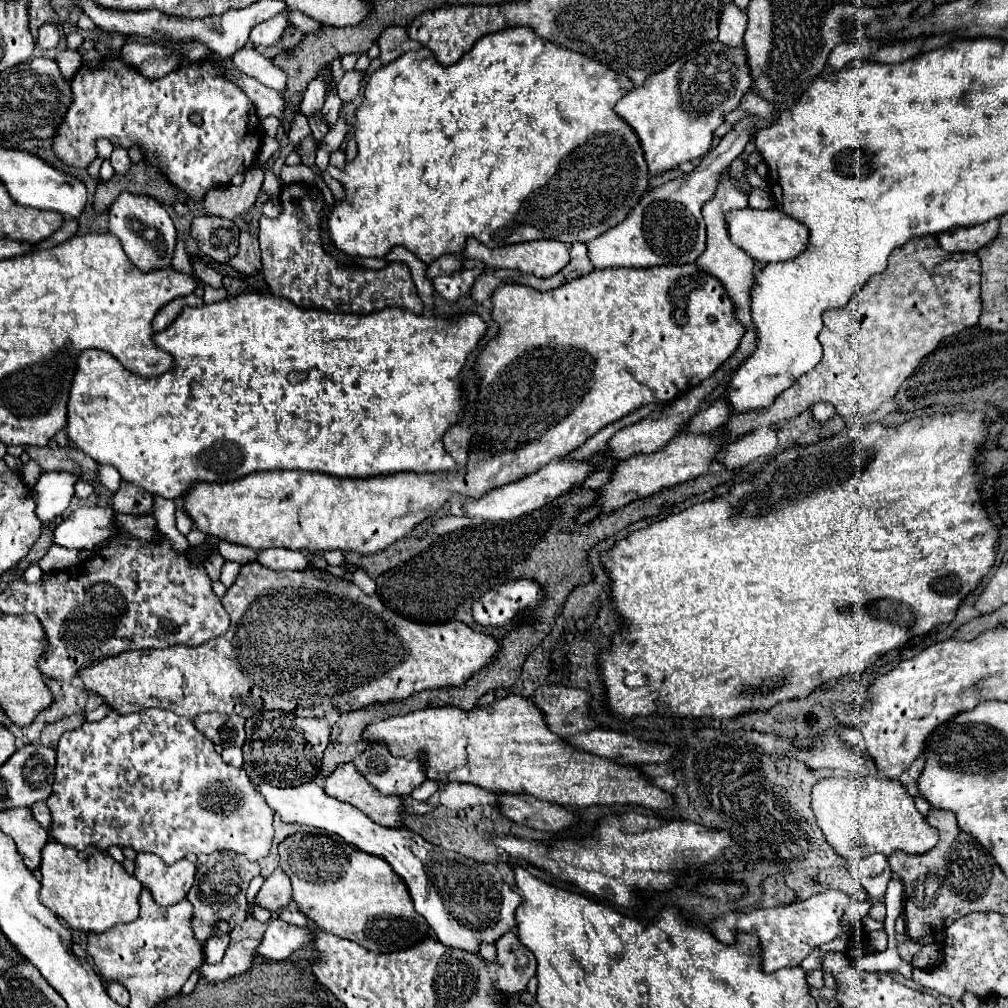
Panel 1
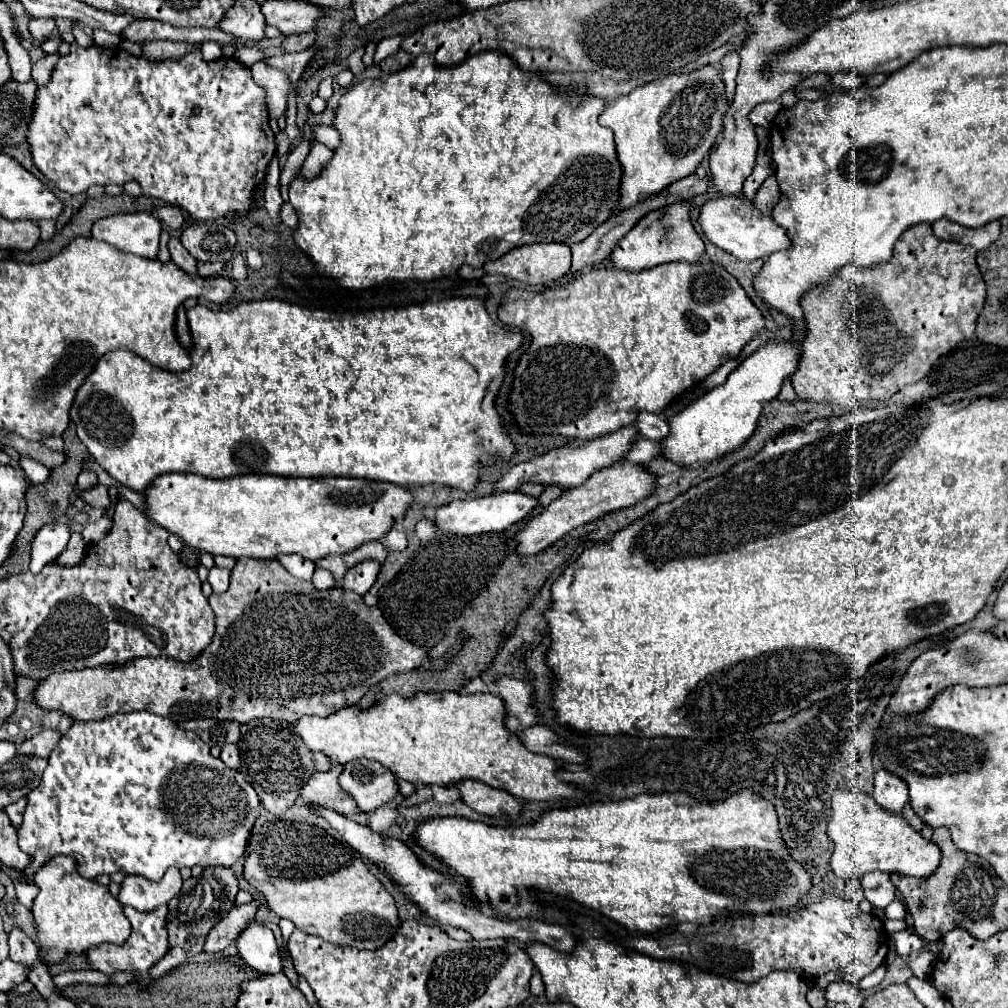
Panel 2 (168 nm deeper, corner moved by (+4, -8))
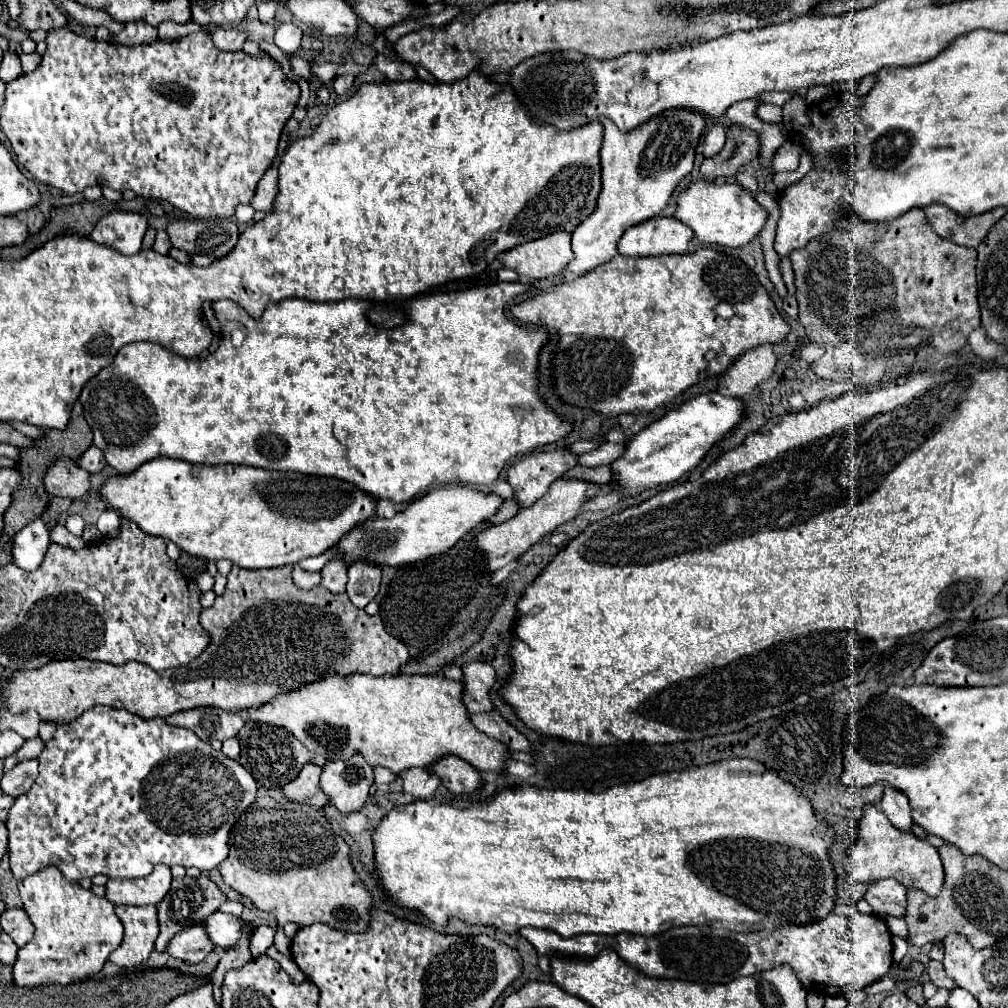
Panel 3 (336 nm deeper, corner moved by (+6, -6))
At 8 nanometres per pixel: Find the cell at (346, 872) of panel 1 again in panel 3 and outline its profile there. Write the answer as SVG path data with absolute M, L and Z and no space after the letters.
M260 797L248 807L246 815L240 815L236 827L230 835L228 859L220 865L222 879L242 895L250 897L252 903L266 913L272 913L280 925L296 923L298 927L324 923L332 929L346 933L364 935L370 929L370 911L374 907L374 897L366 885L354 887L362 879L350 863L348 843L332 831L332 825L324 819L318 809L298 803L280 803L270 797Z

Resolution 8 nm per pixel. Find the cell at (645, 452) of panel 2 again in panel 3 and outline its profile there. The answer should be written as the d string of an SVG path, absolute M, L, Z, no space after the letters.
M606 443L596 451L582 453L578 457L578 463L584 467L598 467L598 465L612 465L618 457L622 457L626 451L626 443Z

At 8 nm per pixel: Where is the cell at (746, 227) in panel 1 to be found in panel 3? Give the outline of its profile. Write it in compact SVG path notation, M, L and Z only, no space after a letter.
M696 181L688 189L678 193L678 207L674 217L688 225L700 243L732 249L752 243L768 221L766 209L742 185L716 185L708 181Z

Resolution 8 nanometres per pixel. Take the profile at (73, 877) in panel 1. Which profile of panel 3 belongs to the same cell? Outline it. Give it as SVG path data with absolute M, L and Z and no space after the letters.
M46 867L40 875L32 875L18 883L18 891L24 903L24 911L28 913L32 925L36 927L34 937L28 945L24 945L14 961L12 979L20 987L34 987L42 983L62 983L68 985L72 981L88 979L90 975L98 973L112 951L116 951L122 943L122 921L114 913L114 905L108 899L96 897L90 889L80 887L66 879L58 867Z

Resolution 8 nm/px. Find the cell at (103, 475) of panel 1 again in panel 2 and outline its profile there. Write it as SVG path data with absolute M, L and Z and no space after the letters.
M20 457L20 467L34 485L42 485L48 479L48 469L30 457Z

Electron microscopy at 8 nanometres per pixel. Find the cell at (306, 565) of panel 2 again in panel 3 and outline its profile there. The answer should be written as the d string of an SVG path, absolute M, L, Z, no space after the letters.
M440 487L424 493L420 499L412 501L402 513L394 515L392 519L370 519L360 527L352 529L352 533L344 535L340 547L326 551L324 555L306 557L298 565L306 571L320 571L326 561L332 559L336 551L346 553L346 563L356 559L370 559L380 565L408 565L414 561L428 559L430 555L446 553L452 545L456 545L466 533L474 531L482 521L488 521L492 515L498 513L504 499L492 493L482 493L472 487Z

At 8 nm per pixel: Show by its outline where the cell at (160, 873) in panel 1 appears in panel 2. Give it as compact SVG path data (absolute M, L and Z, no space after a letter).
M170 867L162 881L146 881L138 875L128 875L120 885L118 901L122 905L130 905L138 911L154 911L158 905L168 903L172 897L178 895L182 887L182 877L176 867Z

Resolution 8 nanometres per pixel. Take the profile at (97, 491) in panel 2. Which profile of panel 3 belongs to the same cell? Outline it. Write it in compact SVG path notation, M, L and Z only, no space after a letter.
M58 459L44 477L46 491L56 497L68 497L74 501L88 501L90 475L78 467L72 459Z

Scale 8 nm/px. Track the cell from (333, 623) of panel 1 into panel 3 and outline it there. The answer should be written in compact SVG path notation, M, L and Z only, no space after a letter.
M292 565L274 569L232 567L228 573L226 591L216 597L210 609L202 611L200 625L208 631L210 645L184 667L154 671L152 667L138 661L128 661L124 665L86 659L56 661L34 671L12 673L10 679L2 685L2 693L6 695L6 709L10 713L24 713L34 709L42 719L56 723L70 723L94 705L112 705L144 719L170 717L194 707L220 707L228 713L242 713L246 709L258 709L278 695L296 691L330 675L394 675L410 657L406 645L386 633L380 615L368 615L364 609L352 607L352 601L346 593L334 595L324 587L314 587L310 591L300 589L292 579Z

